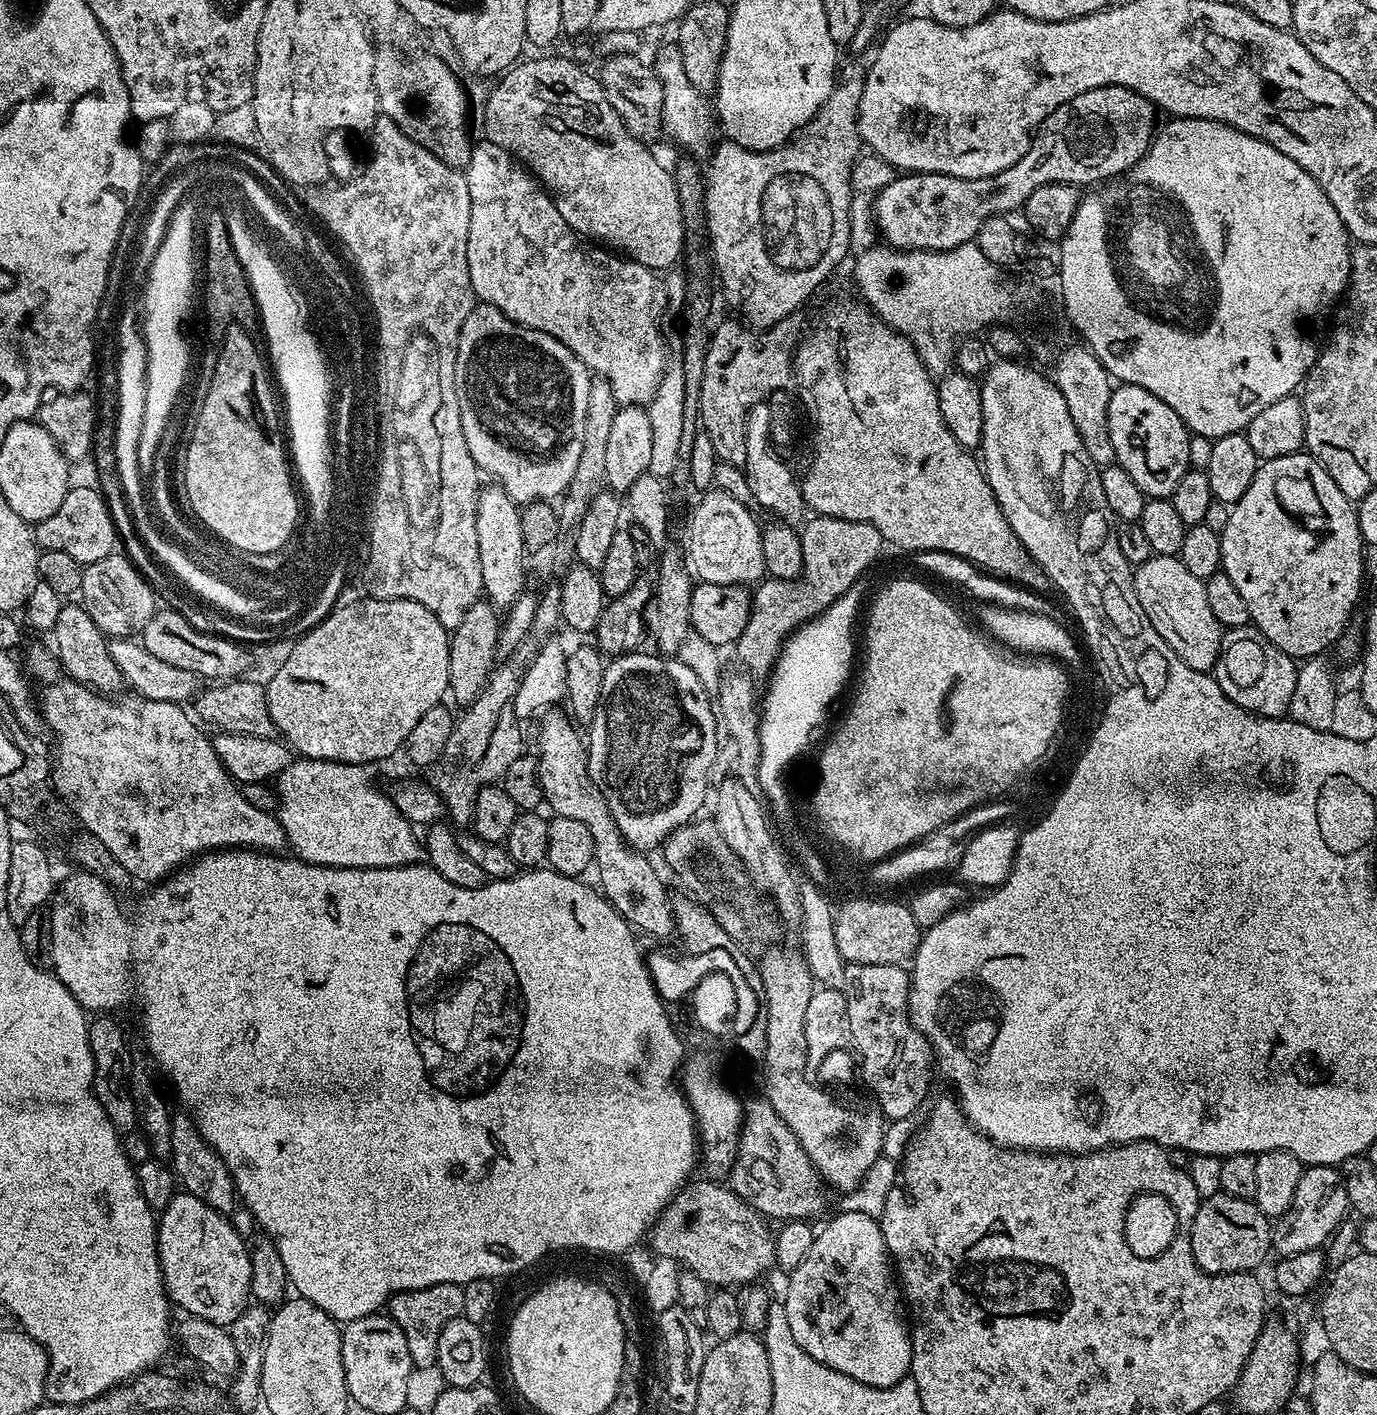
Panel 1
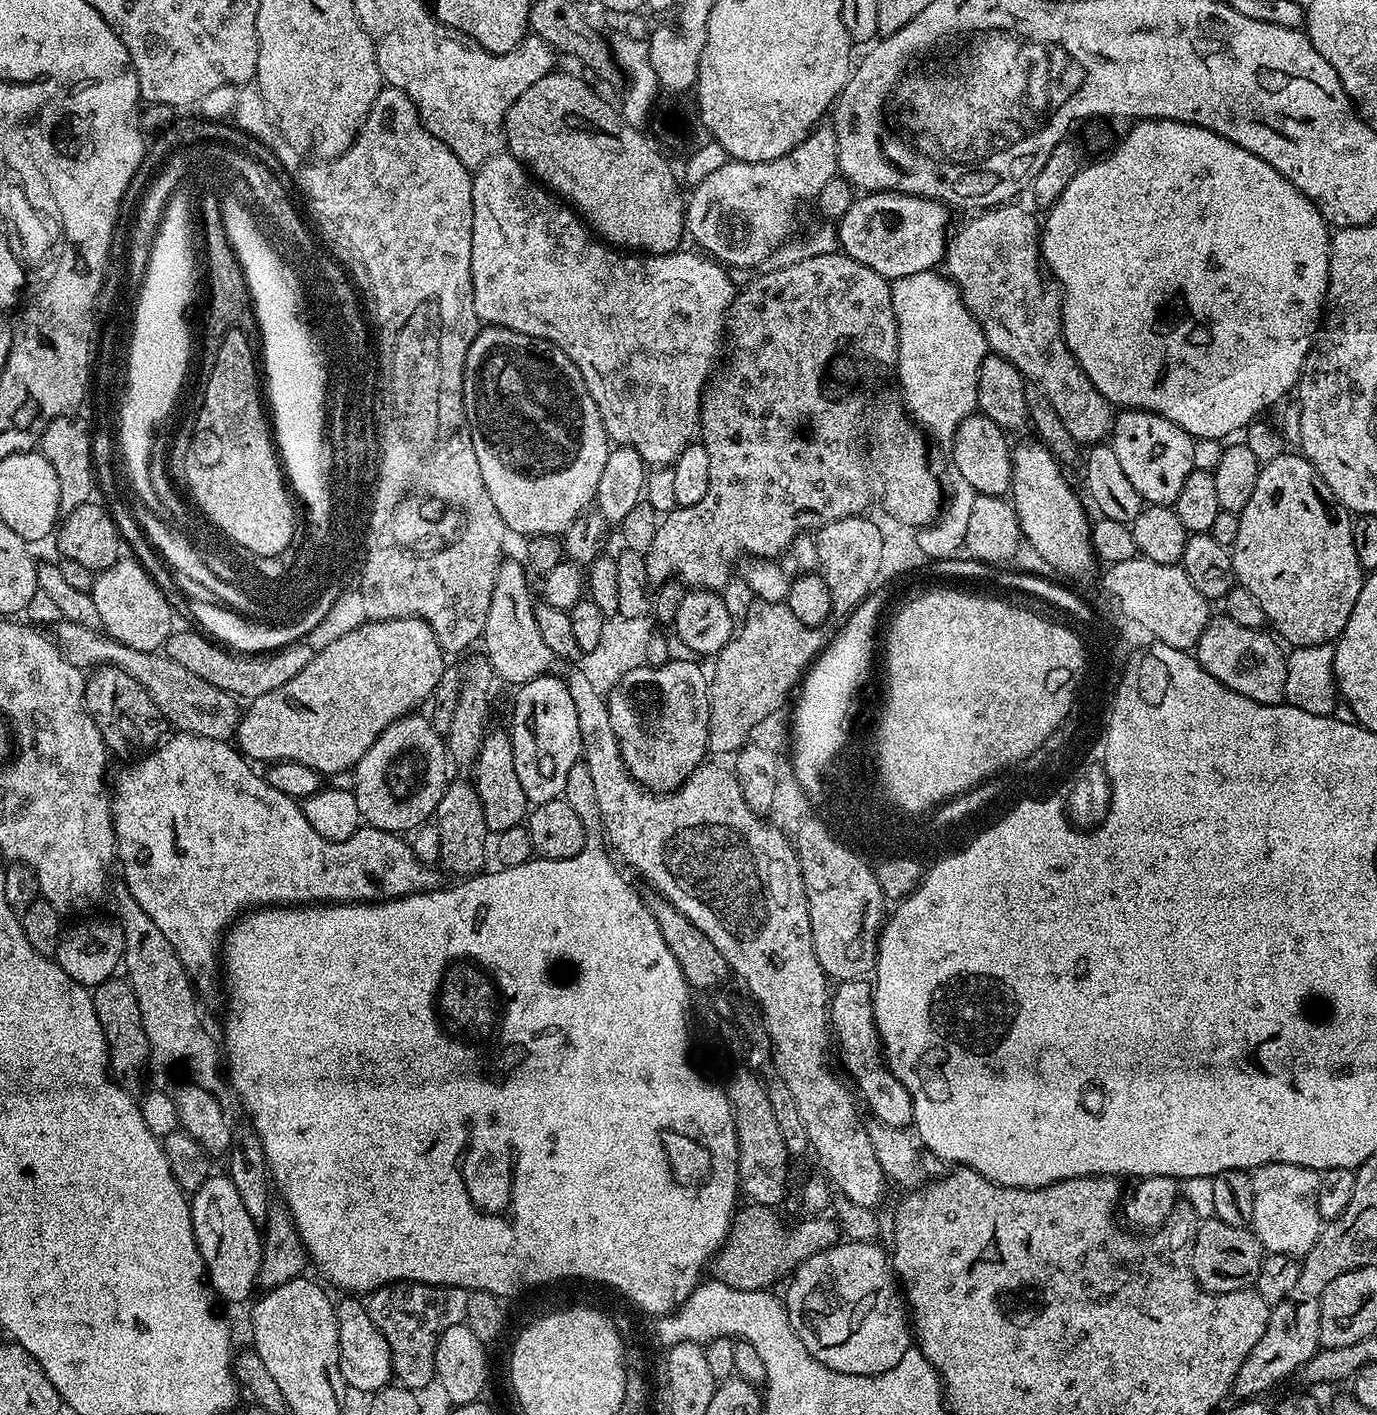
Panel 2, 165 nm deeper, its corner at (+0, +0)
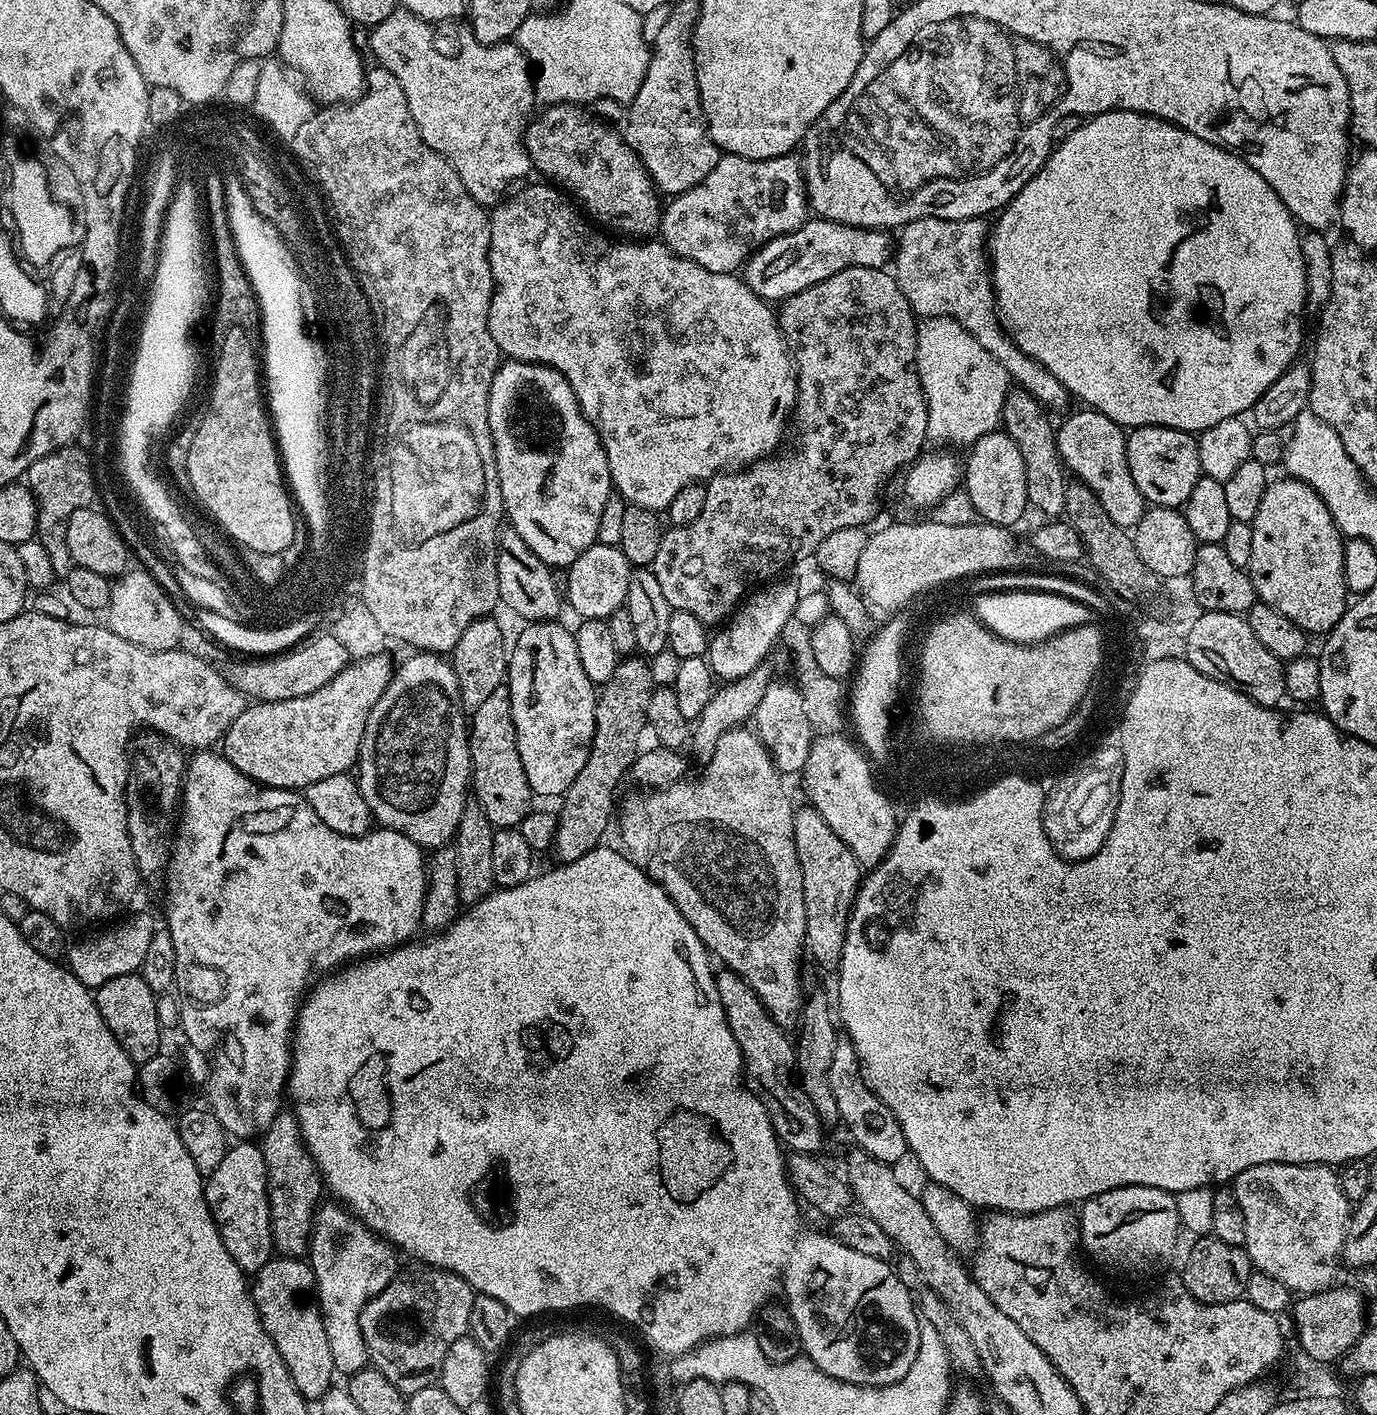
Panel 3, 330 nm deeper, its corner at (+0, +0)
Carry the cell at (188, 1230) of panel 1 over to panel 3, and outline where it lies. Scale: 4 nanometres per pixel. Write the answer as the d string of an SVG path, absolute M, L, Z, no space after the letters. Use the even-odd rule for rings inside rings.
M236 1142L229 1147L226 1158L222 1158L218 1170L207 1173L204 1182L204 1197L210 1206L210 1214L218 1226L218 1234L230 1250L230 1258L246 1274L255 1274L266 1266L268 1260L273 1259L272 1223L268 1209L268 1175L266 1174L266 1158L264 1149L256 1142Z

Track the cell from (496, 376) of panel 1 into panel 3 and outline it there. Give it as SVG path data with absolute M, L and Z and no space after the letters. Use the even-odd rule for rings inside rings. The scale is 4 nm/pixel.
M505 359L490 382L488 425L496 455L502 502L507 523L522 534L522 542L553 569L567 570L583 551L597 543L602 509L613 495L606 450L594 426L582 414L578 398L558 370L545 364Z

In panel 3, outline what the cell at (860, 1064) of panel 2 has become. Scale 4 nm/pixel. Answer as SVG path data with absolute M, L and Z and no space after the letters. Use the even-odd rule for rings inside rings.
M846 1038L837 1039L834 1058L830 1062L830 1090L834 1090L834 1102L838 1102L838 1114L843 1127L848 1127L852 1140L859 1151L872 1156L878 1162L896 1166L903 1156L909 1155L906 1134L902 1134L902 1126L898 1118L870 1090L870 1086L862 1078L860 1063L852 1049L852 1043Z

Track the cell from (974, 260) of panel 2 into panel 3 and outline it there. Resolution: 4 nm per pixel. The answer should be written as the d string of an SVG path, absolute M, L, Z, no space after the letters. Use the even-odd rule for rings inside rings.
M923 216L911 220L898 232L898 243L894 248L894 275L906 302L910 302L917 317L945 316L957 320L970 330L1002 366L1006 366L1009 377L1016 380L1023 391L1030 393L1045 409L1069 407L1070 393L1050 370L1046 370L1034 358L1022 354L1018 346L1004 333L1000 317L996 314L996 293L992 291L990 261L986 251L989 225L983 219L947 220Z

